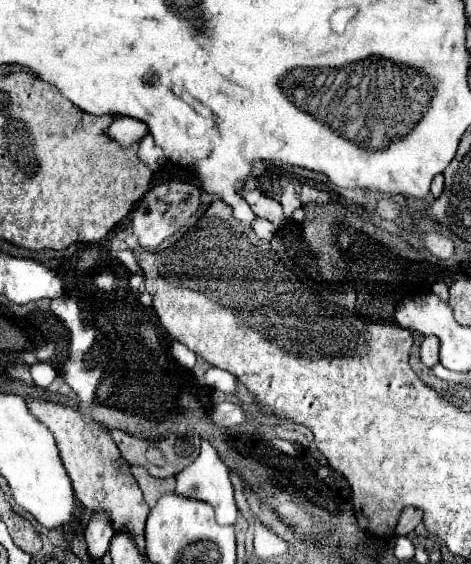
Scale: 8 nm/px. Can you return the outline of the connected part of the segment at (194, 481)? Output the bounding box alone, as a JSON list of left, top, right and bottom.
[176,441,238,525]

